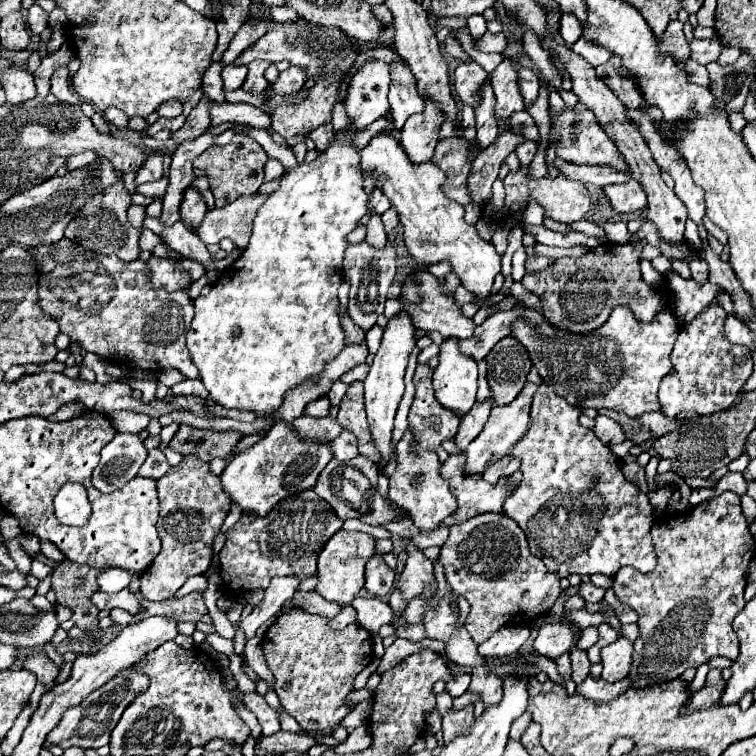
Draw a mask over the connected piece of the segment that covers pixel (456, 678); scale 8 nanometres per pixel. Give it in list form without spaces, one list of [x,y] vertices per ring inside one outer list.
[[[453,673],[451,679],[445,683],[445,690],[452,698],[459,697],[467,691],[469,681],[471,681],[469,673]]]

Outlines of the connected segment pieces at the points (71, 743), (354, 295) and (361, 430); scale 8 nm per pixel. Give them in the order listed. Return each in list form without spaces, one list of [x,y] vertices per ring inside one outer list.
[[[125,669],[119,675],[115,675],[111,681],[107,681],[103,687],[93,691],[79,707],[71,707],[61,723],[47,735],[47,745],[59,745],[63,749],[69,747],[83,747],[83,749],[99,749],[109,743],[109,735],[115,727],[115,723],[121,719],[123,711],[127,709],[127,703],[141,695],[147,689],[147,677],[139,669]]]
[[[361,241],[357,245],[349,245],[345,259],[343,259],[343,271],[351,283],[349,315],[363,331],[369,331],[375,325],[377,317],[383,313],[383,305],[387,301],[387,289],[395,277],[395,249],[389,241],[383,249],[371,247],[367,241]]]
[[[355,381],[349,385],[347,395],[341,401],[341,409],[337,415],[337,421],[343,429],[349,429],[359,439],[359,453],[373,463],[379,463],[381,457],[371,441],[367,417],[365,417],[365,405],[363,405],[363,385],[361,381]]]

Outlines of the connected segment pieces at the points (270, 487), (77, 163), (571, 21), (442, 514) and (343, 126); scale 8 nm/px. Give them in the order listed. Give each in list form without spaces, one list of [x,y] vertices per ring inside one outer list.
[[[277,421],[259,443],[233,457],[233,461],[221,473],[221,483],[231,495],[233,503],[243,507],[243,513],[265,517],[281,499],[311,489],[331,459],[333,451],[329,441],[301,437],[289,423]]]
[[[86,151],[77,155],[73,155],[67,159],[68,171],[82,168],[88,164],[91,164],[98,158],[97,153],[94,151]]]
[[[563,13],[561,17],[561,29],[559,29],[563,41],[567,43],[567,47],[571,47],[581,35],[583,35],[583,25],[579,23],[579,19],[571,13]]]
[[[407,429],[403,433],[395,451],[397,451],[397,467],[389,475],[389,499],[395,505],[403,507],[419,529],[423,529],[423,531],[437,529],[457,507],[455,497],[451,495],[447,481],[439,475],[441,463],[439,463],[437,453],[423,451],[423,447],[419,447],[415,443],[411,429]]]
[[[337,101],[335,103],[332,112],[334,112],[332,115],[332,123],[335,132],[351,129],[351,122],[348,119],[345,108],[341,102]]]

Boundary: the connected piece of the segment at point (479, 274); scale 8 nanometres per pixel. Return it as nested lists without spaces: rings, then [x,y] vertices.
[[[377,133],[371,139],[371,143],[361,151],[361,165],[365,171],[373,173],[375,181],[381,173],[387,175],[387,181],[383,183],[383,193],[389,197],[393,209],[399,213],[405,229],[403,241],[407,253],[419,263],[419,267],[429,267],[441,261],[449,263],[451,271],[459,277],[465,289],[477,297],[475,303],[481,309],[491,309],[493,305],[487,305],[487,299],[493,291],[495,275],[501,273],[501,255],[495,251],[493,243],[487,243],[479,237],[475,225],[465,223],[463,207],[445,197],[445,193],[441,191],[445,173],[433,163],[413,165],[403,147],[389,133]]]

